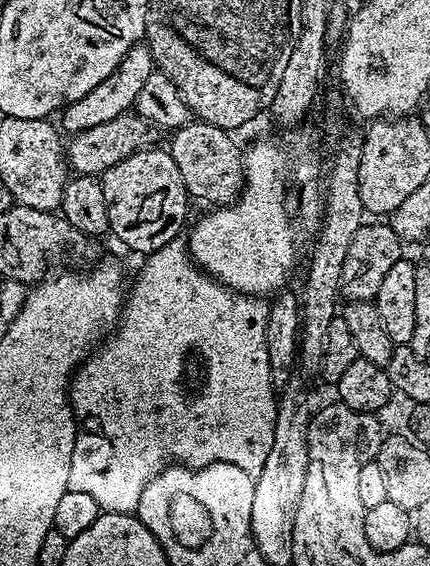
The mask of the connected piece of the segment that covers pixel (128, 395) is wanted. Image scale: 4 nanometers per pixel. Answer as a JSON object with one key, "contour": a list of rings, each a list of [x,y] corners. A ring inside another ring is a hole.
{"contour":[[[184,239],[172,240],[158,252],[148,253],[144,260],[145,265],[142,266],[133,289],[131,287],[128,289],[127,299],[123,305],[123,319],[116,325],[112,335],[104,341],[105,348],[98,347],[76,369],[69,386],[69,403],[73,406],[73,415],[77,417],[77,437],[75,450],[71,454],[69,490],[80,490],[83,494],[91,494],[91,498],[95,498],[102,512],[136,513],[139,498],[143,498],[143,490],[147,490],[147,484],[174,462],[187,468],[205,468],[208,464],[230,464],[239,466],[239,470],[247,470],[249,476],[256,478],[266,465],[267,454],[270,453],[275,438],[278,397],[271,382],[271,366],[267,358],[269,304],[256,296],[245,296],[241,292],[230,291],[225,285],[213,279],[208,272],[198,268],[187,251]],[[192,348],[198,348],[202,358],[205,359],[205,385],[194,400],[189,400],[184,386],[181,385],[181,379],[185,376],[185,359],[188,358]]]}

